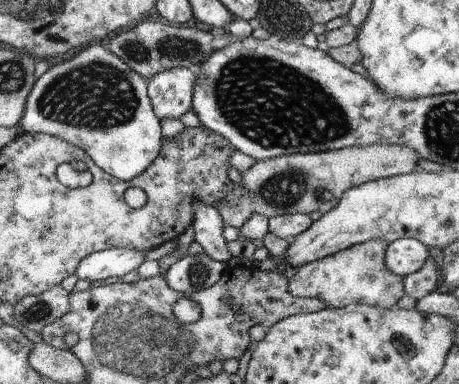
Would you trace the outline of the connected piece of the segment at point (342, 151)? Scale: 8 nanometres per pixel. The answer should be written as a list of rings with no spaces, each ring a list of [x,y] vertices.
[[[373,144],[365,147],[342,147],[337,151],[292,153],[256,163],[240,174],[242,186],[233,189],[214,207],[223,225],[240,228],[252,213],[273,216],[329,211],[345,190],[361,184],[416,171],[419,156],[402,145]]]

